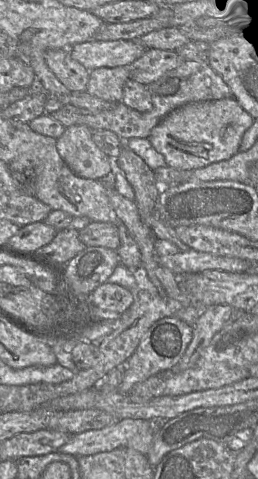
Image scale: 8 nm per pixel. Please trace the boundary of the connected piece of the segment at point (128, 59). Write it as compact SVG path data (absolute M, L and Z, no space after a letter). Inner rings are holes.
M89 40L69 48L71 57L88 71L101 67L128 67L147 50L137 40Z

